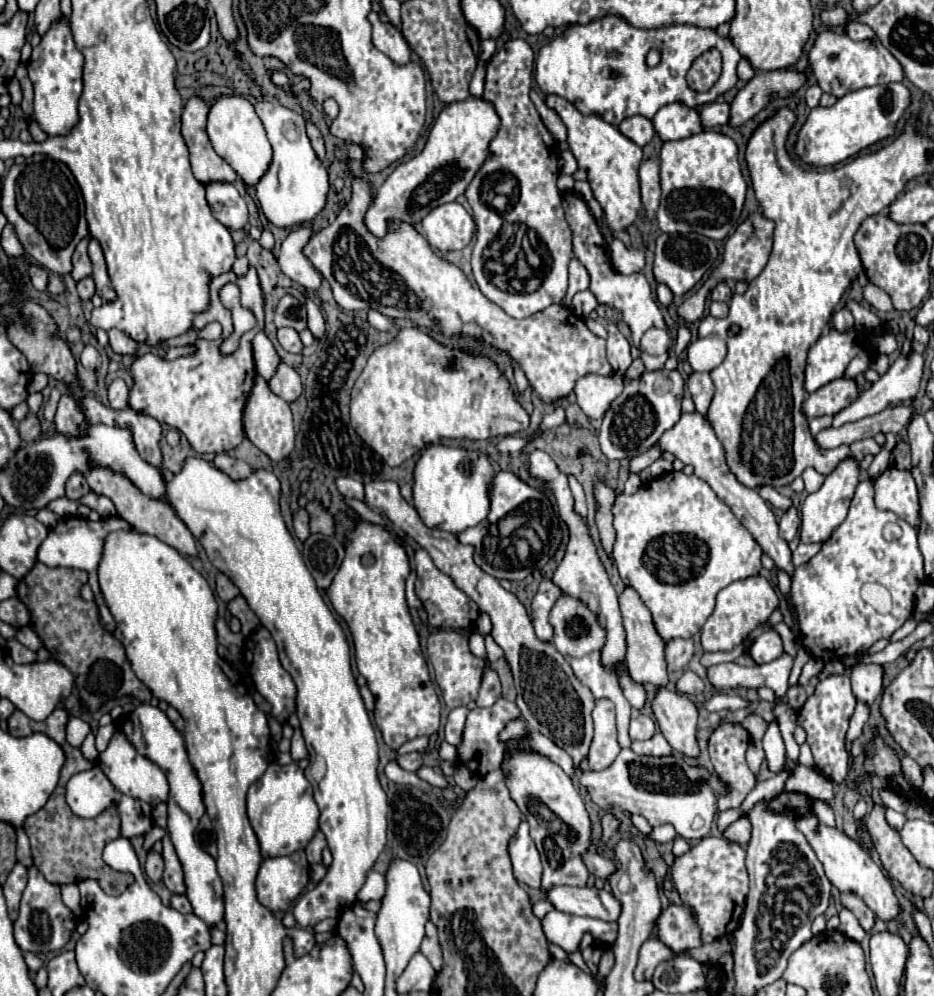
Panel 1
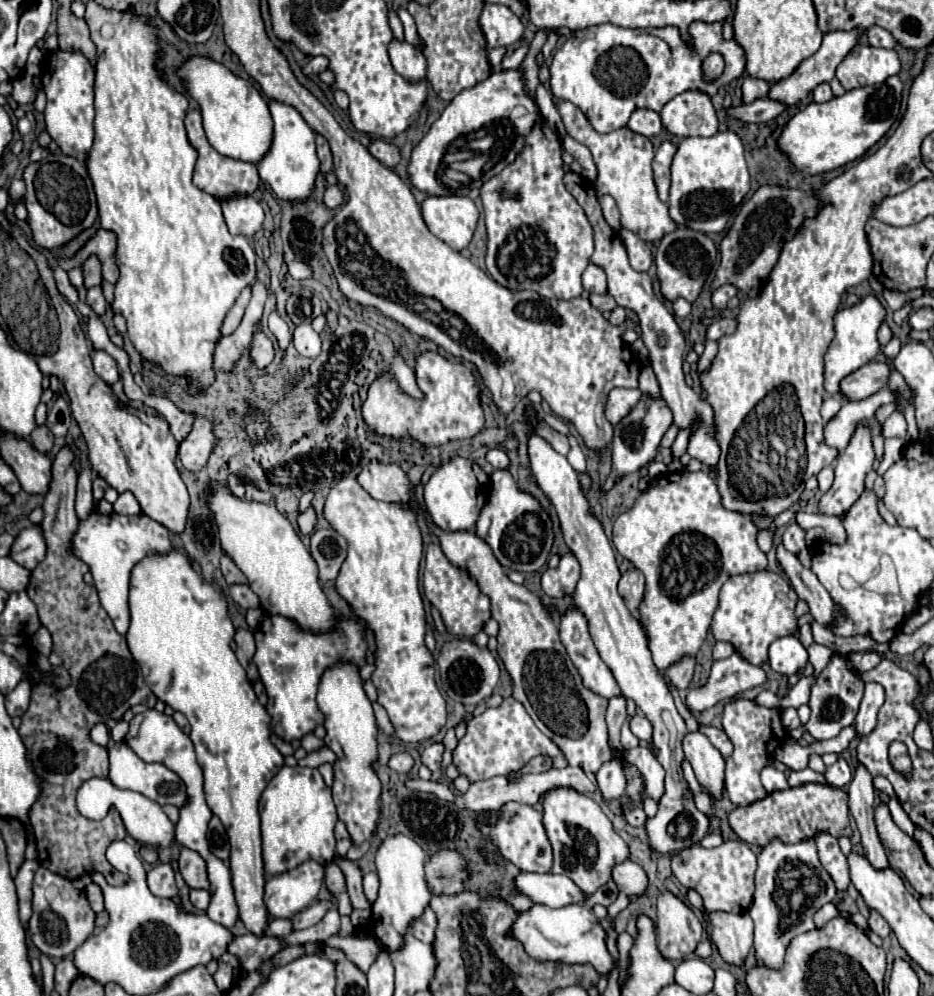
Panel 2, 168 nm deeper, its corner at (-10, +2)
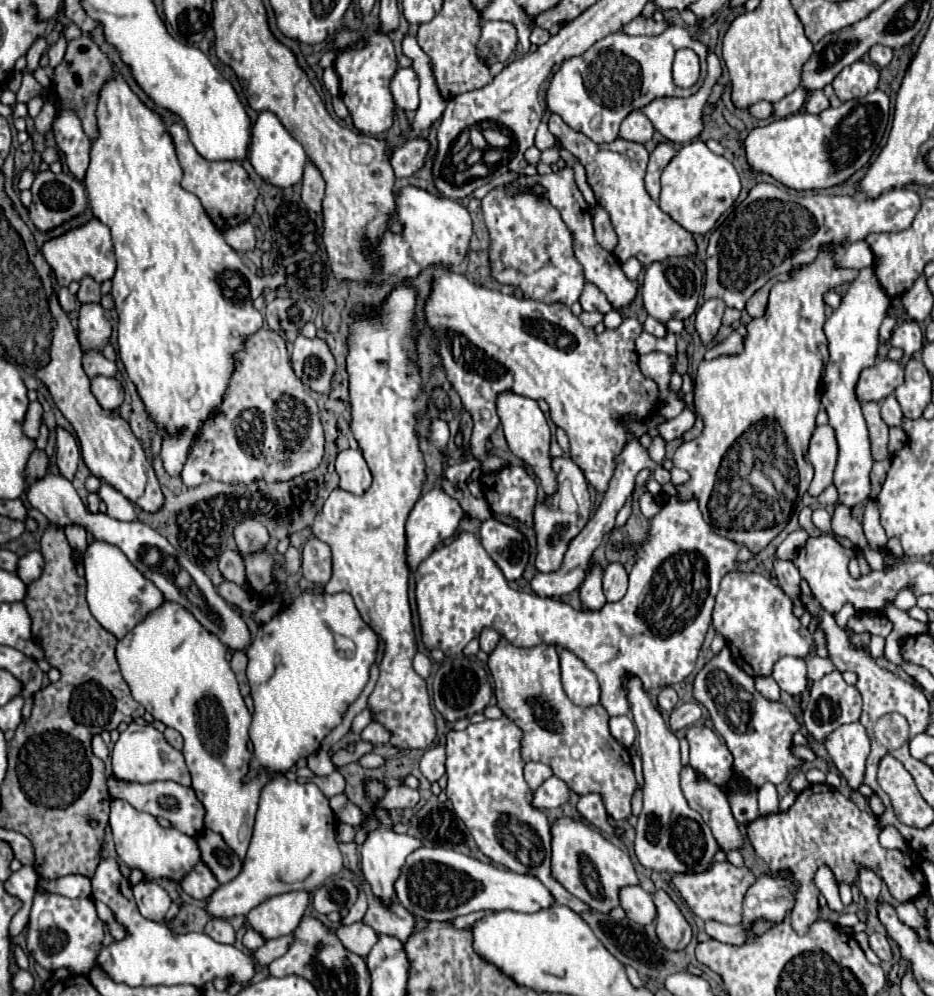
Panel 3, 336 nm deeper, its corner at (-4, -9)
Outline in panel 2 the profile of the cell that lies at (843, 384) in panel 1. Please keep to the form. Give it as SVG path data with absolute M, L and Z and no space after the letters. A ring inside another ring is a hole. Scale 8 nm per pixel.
M867 363L861 369L853 371L851 375L847 375L841 385L839 391L845 399L849 401L859 401L859 399L867 399L869 395L877 393L881 387L885 387L889 377L889 367L885 363Z

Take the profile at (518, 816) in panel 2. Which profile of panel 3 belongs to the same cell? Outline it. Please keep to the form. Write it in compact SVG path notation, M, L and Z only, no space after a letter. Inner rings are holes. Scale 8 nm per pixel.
M505 716L499 720L469 724L461 732L447 732L449 782L445 792L453 802L457 816L475 838L479 850L511 872L539 878L557 904L569 906L575 912L587 912L589 908L551 876L551 824L545 812L531 804L533 790L523 778L523 766L521 730Z

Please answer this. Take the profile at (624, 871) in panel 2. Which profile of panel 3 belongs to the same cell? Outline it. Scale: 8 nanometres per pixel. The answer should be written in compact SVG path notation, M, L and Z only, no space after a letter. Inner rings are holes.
M627 886L621 890L621 908L627 912L627 918L647 926L655 920L657 908L653 904L653 896L647 894L641 886Z

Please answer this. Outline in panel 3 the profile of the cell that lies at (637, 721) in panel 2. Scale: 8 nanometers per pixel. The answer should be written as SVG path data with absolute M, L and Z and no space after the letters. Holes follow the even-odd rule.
M629 716L609 718L609 732L625 748L631 748L633 740L635 740L635 724L633 724L633 720Z

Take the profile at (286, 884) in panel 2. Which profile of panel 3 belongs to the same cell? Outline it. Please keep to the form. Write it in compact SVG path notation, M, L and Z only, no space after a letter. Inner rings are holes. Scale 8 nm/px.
M307 892L279 894L255 906L247 914L247 920L251 928L257 934L261 934L265 940L281 938L281 936L291 934L297 928L307 904L309 904Z

